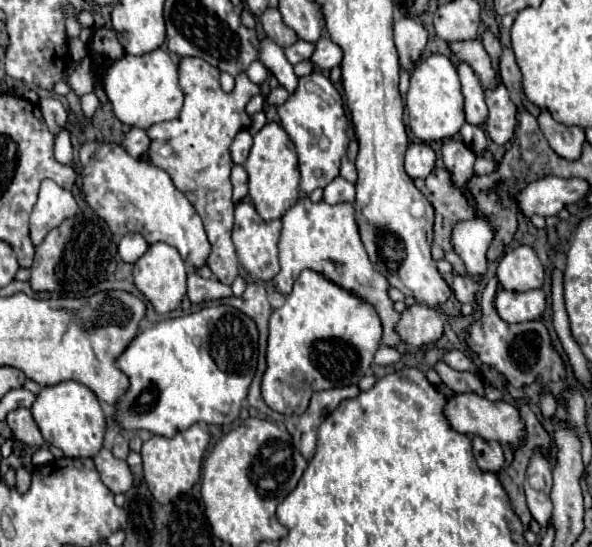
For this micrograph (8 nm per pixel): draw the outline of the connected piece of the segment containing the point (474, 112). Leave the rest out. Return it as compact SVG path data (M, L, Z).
M460 63L456 67L456 71L460 75L466 121L472 123L472 125L480 125L480 123L486 121L486 115L488 115L488 109L486 109L486 103L484 103L484 89L480 85L480 79L468 63Z

